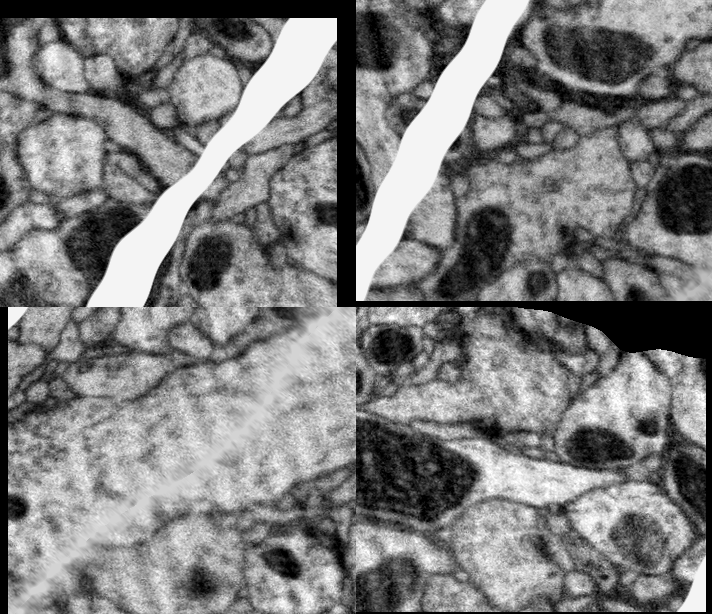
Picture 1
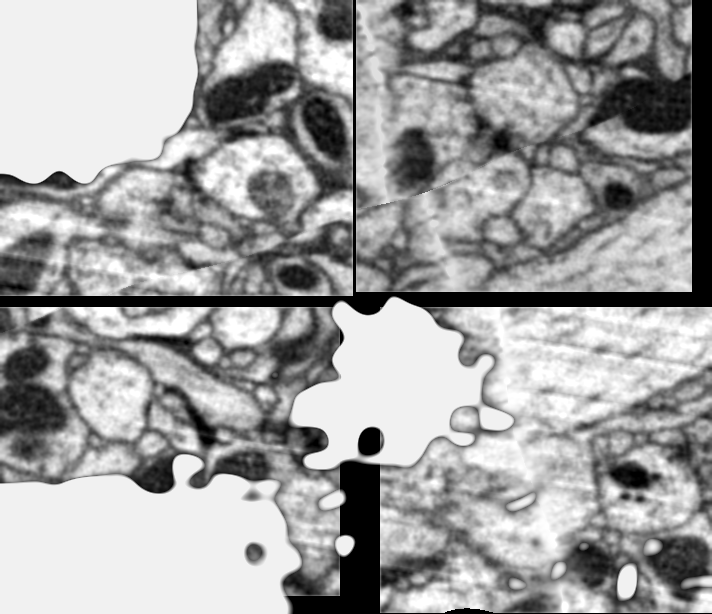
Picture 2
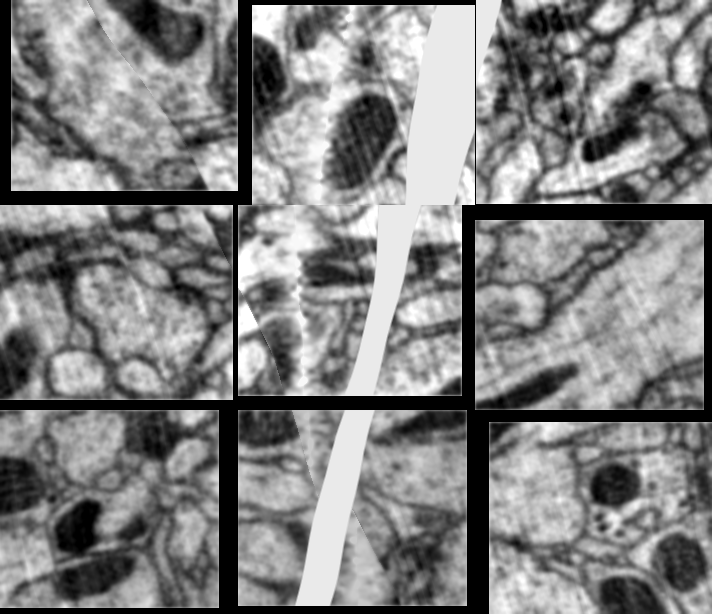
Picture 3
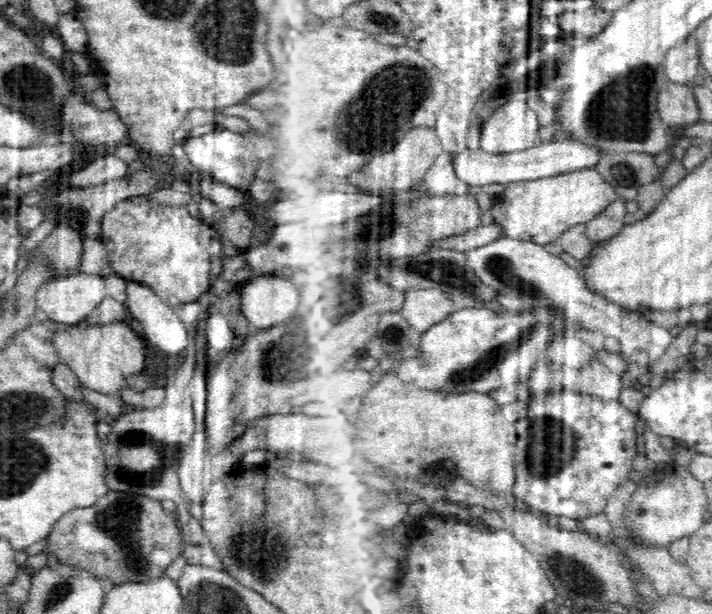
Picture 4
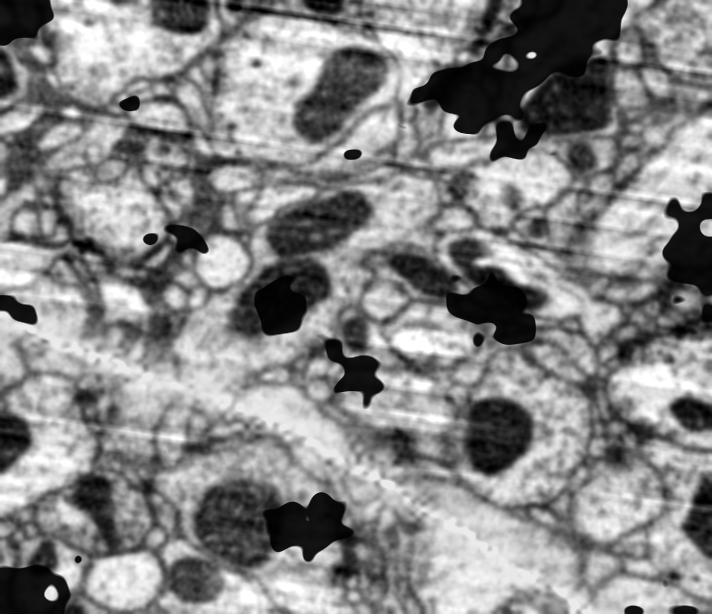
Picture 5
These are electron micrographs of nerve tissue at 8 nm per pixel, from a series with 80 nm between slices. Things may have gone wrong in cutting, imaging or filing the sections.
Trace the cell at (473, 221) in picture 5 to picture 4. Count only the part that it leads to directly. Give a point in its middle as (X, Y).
(472, 239)

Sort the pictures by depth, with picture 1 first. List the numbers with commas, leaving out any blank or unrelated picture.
1, 2, 3, 4, 5

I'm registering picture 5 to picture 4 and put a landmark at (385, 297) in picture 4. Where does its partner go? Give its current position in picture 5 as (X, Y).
(342, 290)

